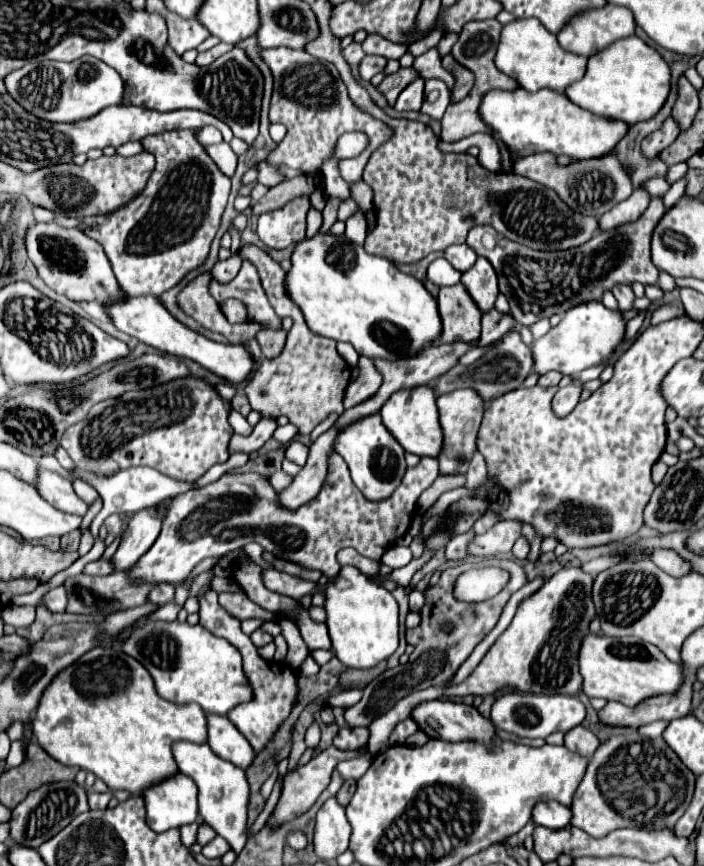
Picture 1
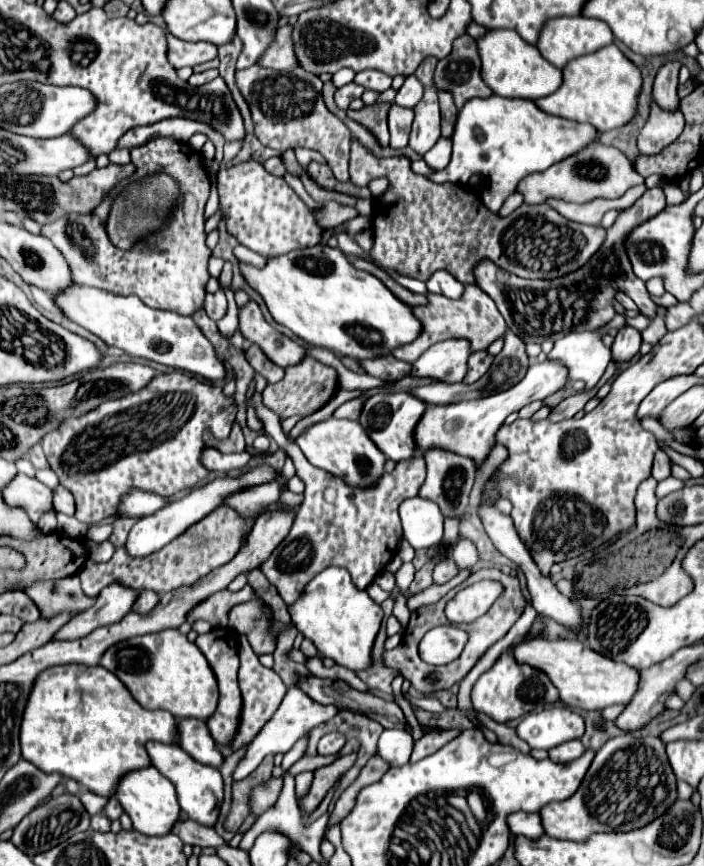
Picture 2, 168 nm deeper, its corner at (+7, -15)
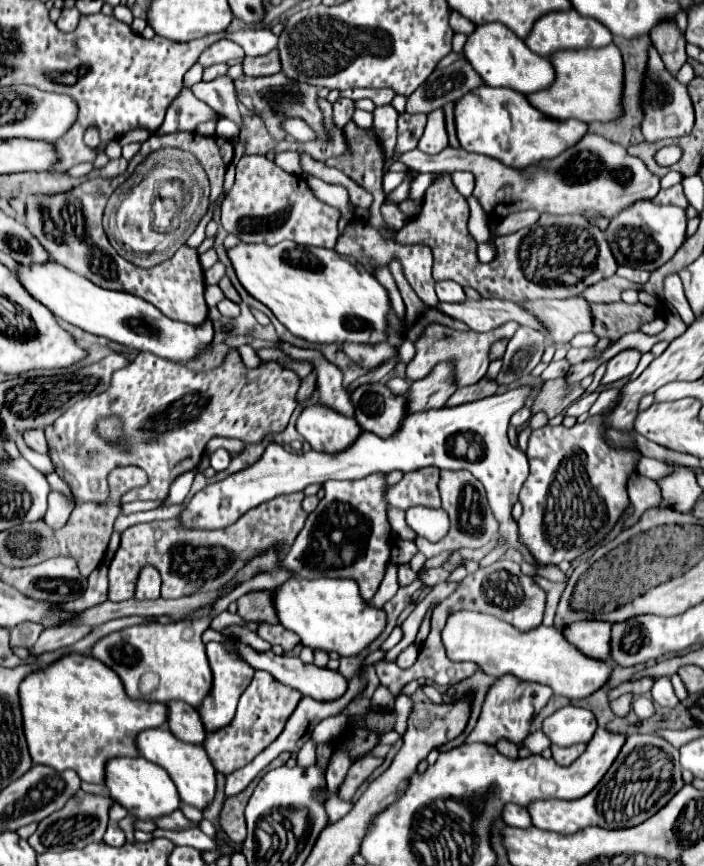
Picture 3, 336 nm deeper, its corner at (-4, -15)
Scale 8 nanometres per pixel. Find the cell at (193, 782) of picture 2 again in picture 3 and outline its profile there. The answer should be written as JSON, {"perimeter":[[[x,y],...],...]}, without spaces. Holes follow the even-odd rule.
{"perimeter":[[[168,727],[142,731],[136,739],[136,745],[138,745],[144,759],[148,759],[148,761],[152,761],[152,763],[156,763],[156,765],[160,765],[168,771],[170,779],[174,781],[174,785],[180,793],[182,803],[192,805],[200,811],[210,807],[210,803],[214,801],[214,795],[216,795],[216,769],[212,769],[212,763],[206,755],[204,747],[190,745],[190,743],[184,743],[184,741],[176,739],[168,731]]]}

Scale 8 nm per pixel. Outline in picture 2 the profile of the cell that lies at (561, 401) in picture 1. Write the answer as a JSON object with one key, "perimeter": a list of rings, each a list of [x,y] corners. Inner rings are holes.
{"perimeter":[[[595,387],[595,389],[591,389],[591,391],[581,391],[581,393],[575,393],[575,395],[563,399],[563,401],[549,413],[549,421],[571,419],[575,413],[579,413],[579,411],[585,407],[585,403],[587,403],[591,397],[595,397],[597,389],[599,389],[599,387]]]}

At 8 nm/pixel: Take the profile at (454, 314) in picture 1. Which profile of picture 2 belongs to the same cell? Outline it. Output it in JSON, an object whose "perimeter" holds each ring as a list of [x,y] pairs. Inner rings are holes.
{"perimeter":[[[447,339],[429,347],[413,365],[411,377],[429,377],[441,383],[459,383],[465,377],[469,359],[469,343],[461,339]]]}

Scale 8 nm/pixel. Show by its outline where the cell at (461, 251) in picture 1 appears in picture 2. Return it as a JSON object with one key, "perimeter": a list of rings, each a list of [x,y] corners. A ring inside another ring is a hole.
{"perimeter":[[[437,271],[431,275],[431,279],[427,281],[427,291],[429,293],[437,293],[437,295],[445,295],[449,299],[457,299],[461,295],[465,287],[461,283],[457,283],[457,279],[453,279],[453,275],[449,275],[447,271]]]}

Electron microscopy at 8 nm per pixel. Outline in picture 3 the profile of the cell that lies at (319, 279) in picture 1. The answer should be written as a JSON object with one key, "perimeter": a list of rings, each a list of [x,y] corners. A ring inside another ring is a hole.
{"perimeter":[[[282,241],[274,247],[266,243],[240,243],[228,249],[228,257],[244,289],[270,307],[278,321],[296,337],[310,343],[376,345],[384,343],[390,335],[388,315],[392,303],[388,291],[350,255]]]}

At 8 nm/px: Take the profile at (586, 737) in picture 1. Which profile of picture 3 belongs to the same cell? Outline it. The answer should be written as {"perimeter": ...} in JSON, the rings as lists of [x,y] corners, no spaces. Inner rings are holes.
{"perimeter":[[[578,743],[578,745],[570,745],[570,747],[558,747],[558,745],[552,745],[552,757],[558,765],[570,765],[574,763],[582,753],[584,753],[586,745],[584,743]]]}

